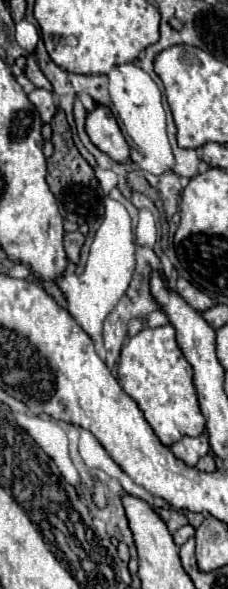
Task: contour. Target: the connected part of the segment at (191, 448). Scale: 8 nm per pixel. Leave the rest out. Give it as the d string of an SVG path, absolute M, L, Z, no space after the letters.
M202 433L198 437L182 437L178 443L174 443L172 447L172 453L182 459L186 465L194 467L198 463L200 457L204 457L208 451L210 451L210 445L208 445L208 435Z

